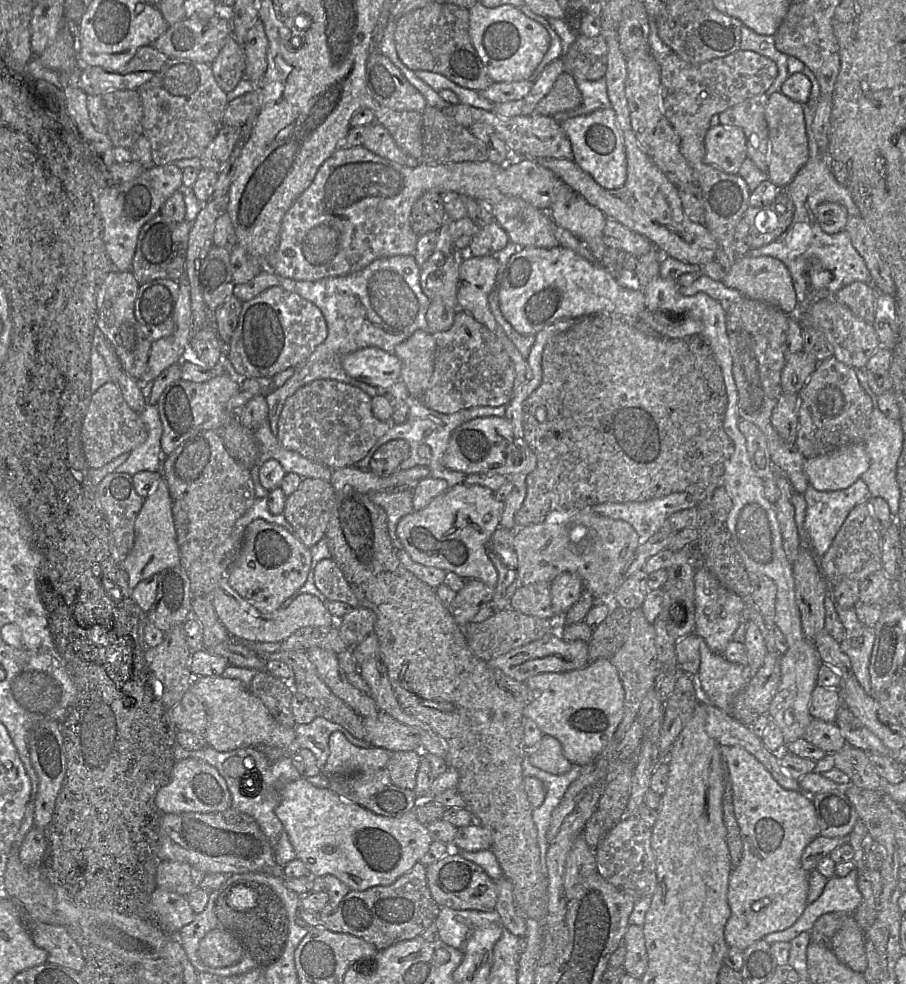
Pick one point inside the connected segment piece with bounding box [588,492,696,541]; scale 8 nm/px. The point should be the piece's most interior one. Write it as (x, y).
(647, 517)

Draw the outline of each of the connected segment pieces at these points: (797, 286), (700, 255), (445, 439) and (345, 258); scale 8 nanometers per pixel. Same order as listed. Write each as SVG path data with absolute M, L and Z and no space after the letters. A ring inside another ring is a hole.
M804 67L802 73L811 83L811 89L807 100L803 103L803 113L805 128L808 138L809 159L804 167L798 172L793 181L785 188L785 192L791 197L794 204L794 215L791 224L787 230L776 240L760 248L751 249L748 254L750 257L768 256L780 260L789 270L796 297L798 300L798 309L800 303L805 300L810 292L810 285L807 276L807 262L811 258L818 259L822 266L832 273L832 280L827 286L829 293L835 294L843 287L853 282L864 282L872 285L872 277L867 268L864 259L853 246L851 238L846 230L835 234L825 233L815 215L817 207L825 202L839 203L847 210L848 215L860 217L861 213L854 203L848 189L840 184L835 178L826 153L822 153L817 145L813 131L812 123L818 98L820 96L820 87L815 75L810 69Z
M603 30L601 34L605 38L608 47L607 69L604 76L607 95L610 107L615 112L625 147L627 164L625 184L617 189L605 189L588 173L584 172L573 159L540 158L534 160L552 171L589 204L600 209L607 218L614 219L628 229L646 237L663 256L696 265L711 262L715 260L718 249L717 240L704 224L694 223L685 215L677 186L669 181L666 175L644 152L633 132L625 94L626 57L620 50L617 31Z
M409 395L409 397L407 398L407 404L409 407L408 419L404 423L398 425L392 423L391 427L386 432L386 434L376 441L374 446L367 453L367 455L361 460L359 468L370 469L370 461L373 455L382 445L386 444L391 440L403 439L406 440L410 445L410 455L406 460L400 463L399 470L408 470L415 466L428 467L430 470L430 476L444 479L448 483L449 488L457 484L463 483L466 478L466 474L464 474L463 472L450 470L444 467L441 463L453 431L463 423L468 422L475 418L490 417L490 416L505 417L507 406L507 405L502 405L499 407L481 406L463 409L452 414L443 414L435 410L429 409L424 405L421 399L415 398L411 395ZM421 445L427 445L430 447L431 459L422 458L418 454L418 448Z
M363 145L350 148L339 147L324 163L320 166L313 182L310 186L296 199L293 205L289 208L283 217L280 242L277 250L267 258L267 267L273 271L279 278L290 278L297 281L316 281L323 278L346 276L359 272L371 264L374 260L383 257L392 256L414 256L418 236L414 233L411 227L410 214L414 203L421 195L428 191L437 191L444 194L458 194L472 197L476 200L486 200L491 203L495 221L507 232L510 241L522 247L539 247L539 248L554 248L559 245L555 237L555 225L547 211L538 209L519 197L503 194L497 187L496 176L500 171L501 166L489 160L486 161L466 161L466 162L451 162L443 164L428 164L421 162L417 167L410 168L406 165L400 165L388 159L385 159Z

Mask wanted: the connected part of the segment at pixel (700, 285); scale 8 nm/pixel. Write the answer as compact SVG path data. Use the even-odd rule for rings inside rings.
M699 274L698 279L690 286L682 287L678 284L678 291L683 296L693 296L703 292L718 301L726 311L734 302L739 301L743 297L740 291L728 288L722 282L703 274Z

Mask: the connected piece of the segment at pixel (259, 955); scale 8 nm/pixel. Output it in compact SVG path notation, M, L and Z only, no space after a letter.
M224 883L220 887L221 893L215 902L214 911L219 926L233 933L244 946L246 954L259 966L267 968L284 952L289 933L289 918L283 901L271 887L259 883L252 884L252 887L258 895L257 904L250 909L236 911L227 904L227 895L231 888Z

